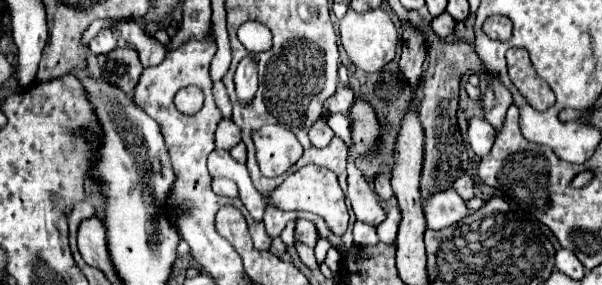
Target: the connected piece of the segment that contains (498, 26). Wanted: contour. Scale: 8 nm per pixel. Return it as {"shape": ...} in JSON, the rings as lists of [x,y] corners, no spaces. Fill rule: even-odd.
{"shape":[[[490,16],[484,22],[484,32],[492,40],[508,40],[512,36],[512,22],[504,16]]]}

